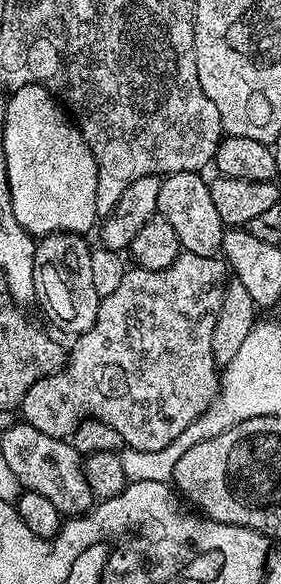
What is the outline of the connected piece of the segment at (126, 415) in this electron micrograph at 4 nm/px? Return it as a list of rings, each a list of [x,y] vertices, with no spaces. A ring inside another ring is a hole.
[[[184,251],[178,255],[175,263],[171,263],[171,267],[163,267],[163,271],[130,268],[120,280],[119,287],[111,295],[101,298],[96,323],[86,333],[80,334],[74,340],[77,342],[74,343],[73,349],[71,345],[68,350],[65,368],[60,373],[52,373],[50,377],[34,381],[32,387],[22,395],[19,406],[20,420],[24,424],[35,427],[35,431],[43,431],[43,435],[69,439],[83,422],[92,419],[115,427],[115,431],[119,431],[119,435],[123,435],[126,446],[130,449],[159,451],[159,447],[167,447],[167,443],[171,443],[171,439],[178,437],[182,431],[187,431],[187,427],[191,427],[191,423],[195,423],[201,415],[208,411],[212,407],[214,399],[217,398],[219,367],[215,363],[215,355],[212,354],[211,331],[215,331],[215,319],[219,319],[219,307],[223,307],[226,280],[227,266],[220,256],[191,255]]]

